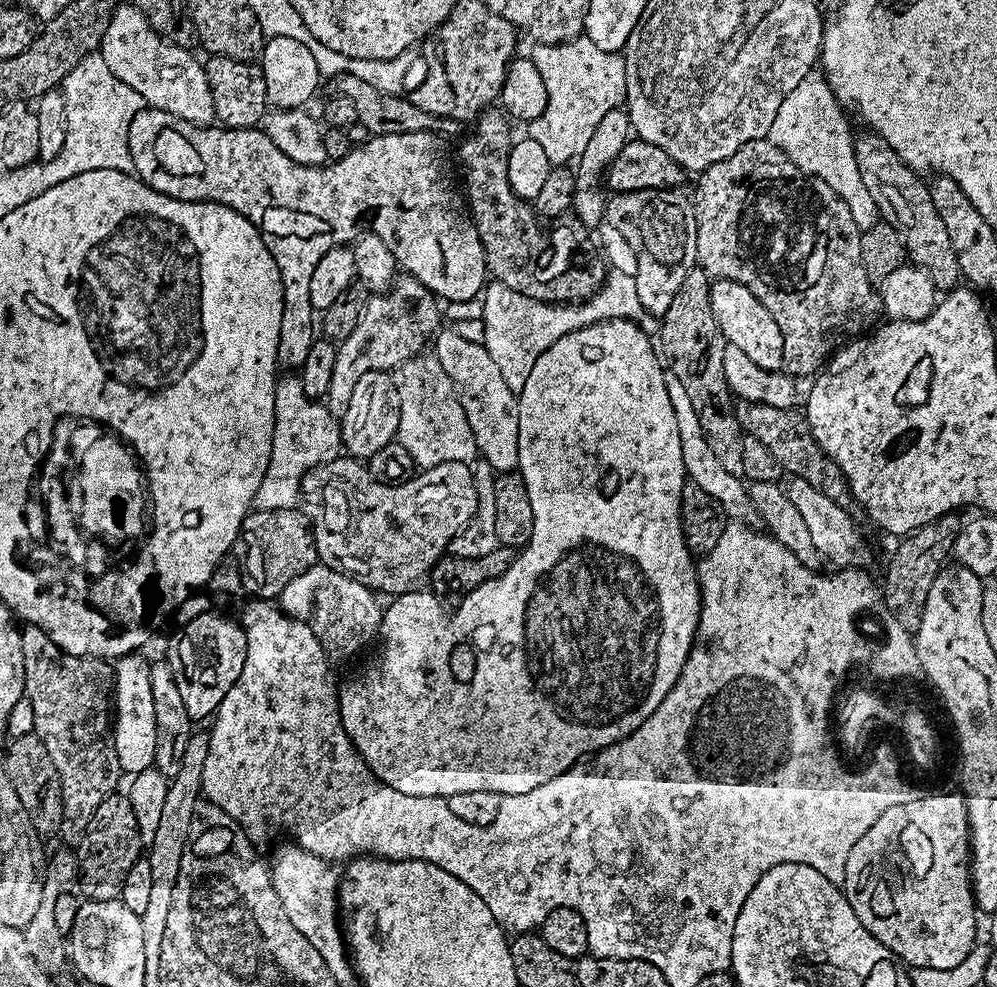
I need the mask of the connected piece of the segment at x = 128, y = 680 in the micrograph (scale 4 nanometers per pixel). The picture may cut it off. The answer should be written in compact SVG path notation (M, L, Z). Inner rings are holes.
M140 654L119 657L114 664L114 731L121 773L135 774L154 765L156 727L154 726L154 697L150 688L150 664Z

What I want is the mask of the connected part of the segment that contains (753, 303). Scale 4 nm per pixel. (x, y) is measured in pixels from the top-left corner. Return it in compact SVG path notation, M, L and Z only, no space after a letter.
M717 279L712 284L710 302L714 310L714 318L728 344L738 346L738 350L746 354L746 358L750 358L750 362L754 362L762 370L778 372L783 369L782 330L778 330L778 322L768 313L768 308L762 306L758 298L754 298L750 289L732 279Z

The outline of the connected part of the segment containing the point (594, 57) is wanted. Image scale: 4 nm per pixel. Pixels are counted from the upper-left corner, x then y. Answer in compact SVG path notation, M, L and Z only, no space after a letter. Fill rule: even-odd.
M579 35L575 40L567 40L564 44L536 44L530 52L534 66L538 66L538 74L542 74L542 82L546 82L546 110L536 120L527 125L527 135L546 152L552 166L564 166L575 158L583 157L590 136L610 113L617 111L625 103L628 87L626 86L626 66L620 52L598 50L594 42L586 35Z

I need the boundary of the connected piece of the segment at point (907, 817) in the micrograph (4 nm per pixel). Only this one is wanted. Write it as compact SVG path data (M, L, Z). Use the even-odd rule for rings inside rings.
M953 790L914 802L902 802L902 806L890 806L890 810L858 838L854 850L850 850L842 891L854 914L858 914L858 922L862 922L866 931L874 934L882 946L891 950L897 961L912 968L934 970L958 966L977 943L978 917L976 901L972 898L968 811L963 795Z

